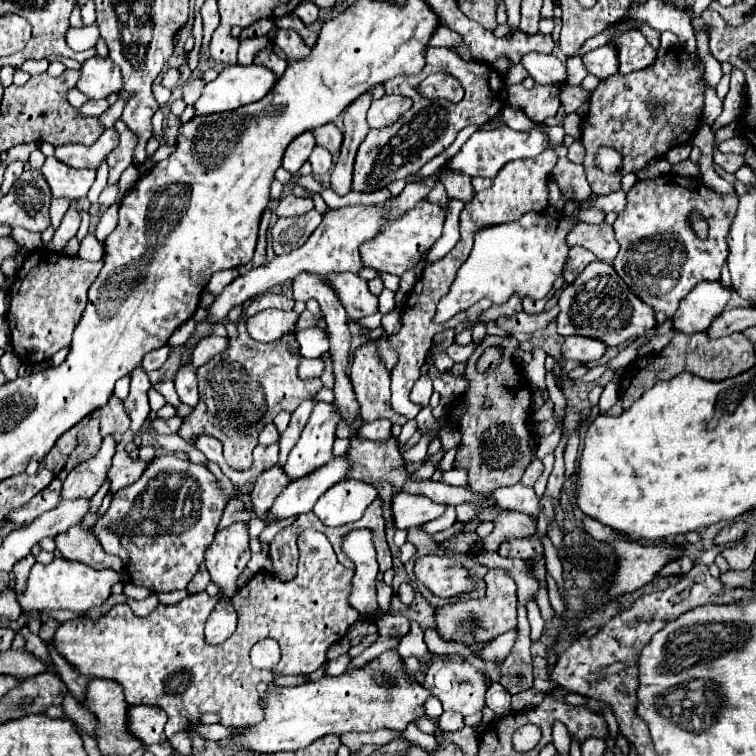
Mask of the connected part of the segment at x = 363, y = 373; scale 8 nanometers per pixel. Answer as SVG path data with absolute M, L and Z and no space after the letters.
M369 342L355 352L351 360L349 376L353 382L357 402L361 404L363 422L389 418L399 426L405 424L403 416L387 408L387 400L391 400L389 372L379 360L379 356L375 354L375 342Z

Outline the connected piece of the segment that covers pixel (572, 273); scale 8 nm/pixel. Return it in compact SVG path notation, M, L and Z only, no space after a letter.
M571 248L569 250L569 256L567 256L567 264L565 264L565 270L563 270L563 278L567 284L575 282L575 278L583 272L583 268L591 262L595 262L597 256L583 250L583 248Z

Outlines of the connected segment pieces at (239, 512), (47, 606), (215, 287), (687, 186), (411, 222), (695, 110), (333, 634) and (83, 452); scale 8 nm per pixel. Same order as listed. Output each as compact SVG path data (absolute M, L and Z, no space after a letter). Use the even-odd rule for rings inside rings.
M232 499L228 502L217 531L220 531L236 521L249 522L249 513L245 510L245 504L240 499Z
M55 558L51 564L35 564L27 576L25 590L17 596L17 602L23 610L39 610L39 612L51 612L51 610L73 610L73 612L85 612L89 608L101 606L111 596L111 586L115 582L123 582L121 574L105 568L105 570L93 570L91 566L83 562L73 562L65 558Z
M223 270L223 272L217 272L217 274L211 276L207 290L209 290L209 292L215 292L215 294L221 294L223 288L225 288L227 284L231 284L237 276L239 276L237 270Z
M659 176L653 180L637 180L627 194L627 206L619 212L613 228L621 250L615 258L615 272L625 280L629 290L655 312L663 310L673 316L679 302L705 280L719 280L721 266L727 260L727 232L737 212L739 196L717 194L699 178ZM695 210L709 224L709 238L699 240L687 228L687 214Z
M425 200L419 202L415 208L407 210L397 220L385 222L383 228L379 230L379 234L373 240L367 240L359 246L361 262L367 268L401 276L405 270L415 266L419 262L421 254L425 250L429 250L435 244L435 240L441 236L445 214L447 214L447 210L437 206L437 204L431 204L431 202L425 202Z
M671 48L663 58L657 58L651 66L631 72L627 76L611 76L603 80L593 92L591 92L591 110L583 118L583 134L581 142L585 146L585 160L583 168L587 174L587 182L591 186L591 192L597 196L605 196L611 192L617 192L621 188L621 176L627 172L639 172L645 168L645 164L653 158L661 158L679 144L689 144L695 136L697 126L701 124L701 112L703 112L703 62L699 56L691 58L685 48ZM599 146L613 146L623 154L623 174L603 174L595 168L593 158Z
M305 529L299 535L297 543L300 552L300 570L295 579L281 582L275 580L271 574L255 574L251 582L237 592L233 604L239 622L233 640L227 640L217 646L205 642L203 626L211 608L215 606L217 596L209 598L205 592L201 592L201 594L189 594L175 606L157 606L147 618L137 618L129 608L125 608L125 604L117 604L99 622L89 622L89 620L65 622L63 626L59 626L51 644L79 674L105 678L121 684L125 702L129 706L151 704L163 708L163 712L167 714L165 734L173 736L179 730L187 730L193 738L193 752L201 752L205 740L195 734L201 714L217 712L221 716L223 726L237 726L237 728L247 724L257 724L263 718L263 710L259 708L259 700L257 700L257 684L271 682L273 672L257 670L251 666L249 648L253 644L257 644L263 638L273 638L279 642L281 658L275 666L275 672L311 674L317 668L321 668L321 664L325 662L325 654L329 646L341 640L347 628L359 618L359 614L347 604L347 592L351 592L351 576L355 572L341 566L328 538L316 530Z
M91 418L91 420L79 430L77 440L79 440L79 444L77 444L75 452L69 456L67 466L77 466L77 464L81 464L81 462L85 462L85 460L89 460L91 456L97 454L97 450L99 450L99 446L101 446L101 440L103 440L101 434L99 434L99 424L97 424L97 420Z

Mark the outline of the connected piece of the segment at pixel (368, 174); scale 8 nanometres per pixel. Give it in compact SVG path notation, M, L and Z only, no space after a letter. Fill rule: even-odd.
M427 48L425 52L425 68L417 76L397 76L385 82L387 94L401 94L413 100L413 106L391 126L369 130L365 140L361 142L353 166L353 184L351 190L355 192L375 192L383 190L387 184L399 178L407 178L423 168L431 158L443 154L445 148L455 140L457 132L469 124L485 124L497 116L497 112L507 102L505 82L491 66L483 62L465 62L455 56L449 48ZM440 71L448 72L454 76L461 86L465 86L465 96L459 104L443 102L443 100L427 100L415 92L415 86L430 74ZM503 88L503 100L497 94Z

